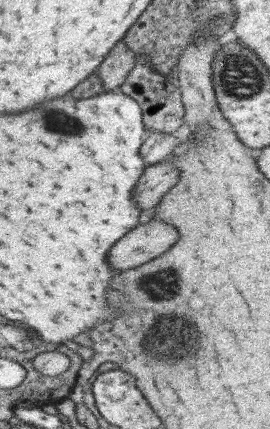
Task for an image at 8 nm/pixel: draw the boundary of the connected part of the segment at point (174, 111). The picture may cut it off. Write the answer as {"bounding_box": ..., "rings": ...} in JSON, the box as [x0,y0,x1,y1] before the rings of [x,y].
{"bounding_box":[119,56,184,134],"rings":[[[138,56],[133,60],[133,68],[128,70],[124,81],[119,85],[120,93],[134,99],[141,109],[141,119],[146,131],[171,134],[184,122],[183,103],[180,90],[168,82],[165,76],[156,73],[145,59]]]}

